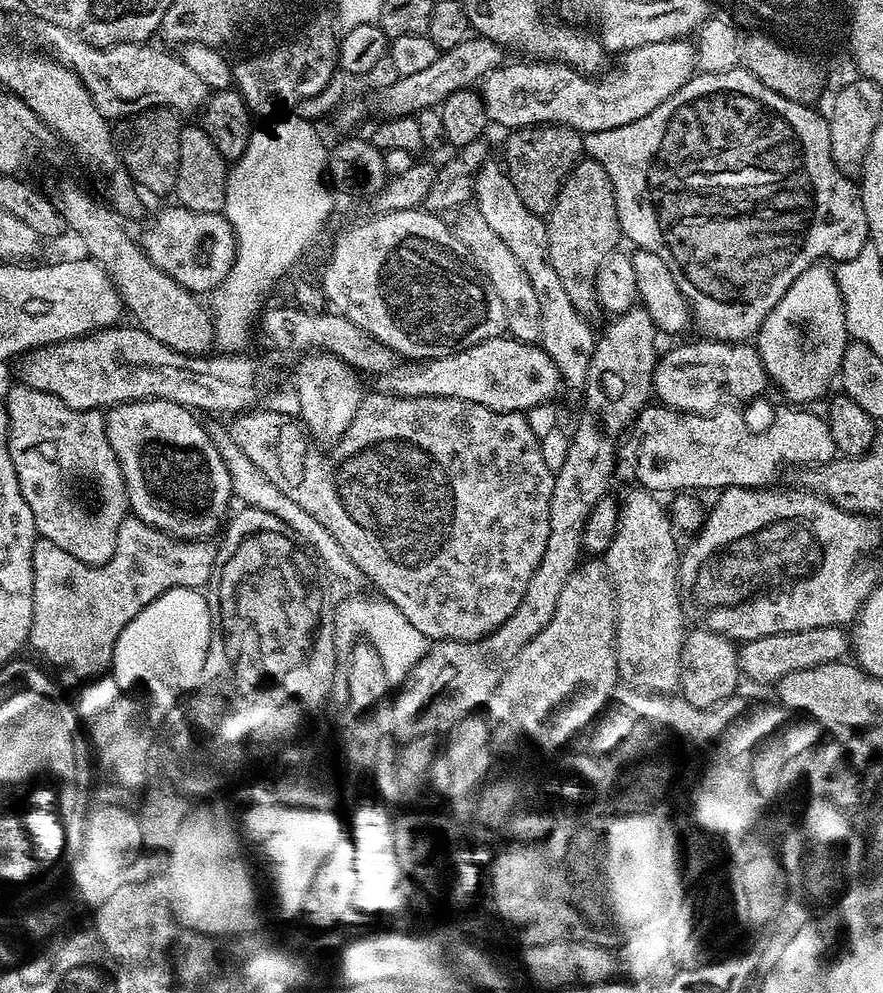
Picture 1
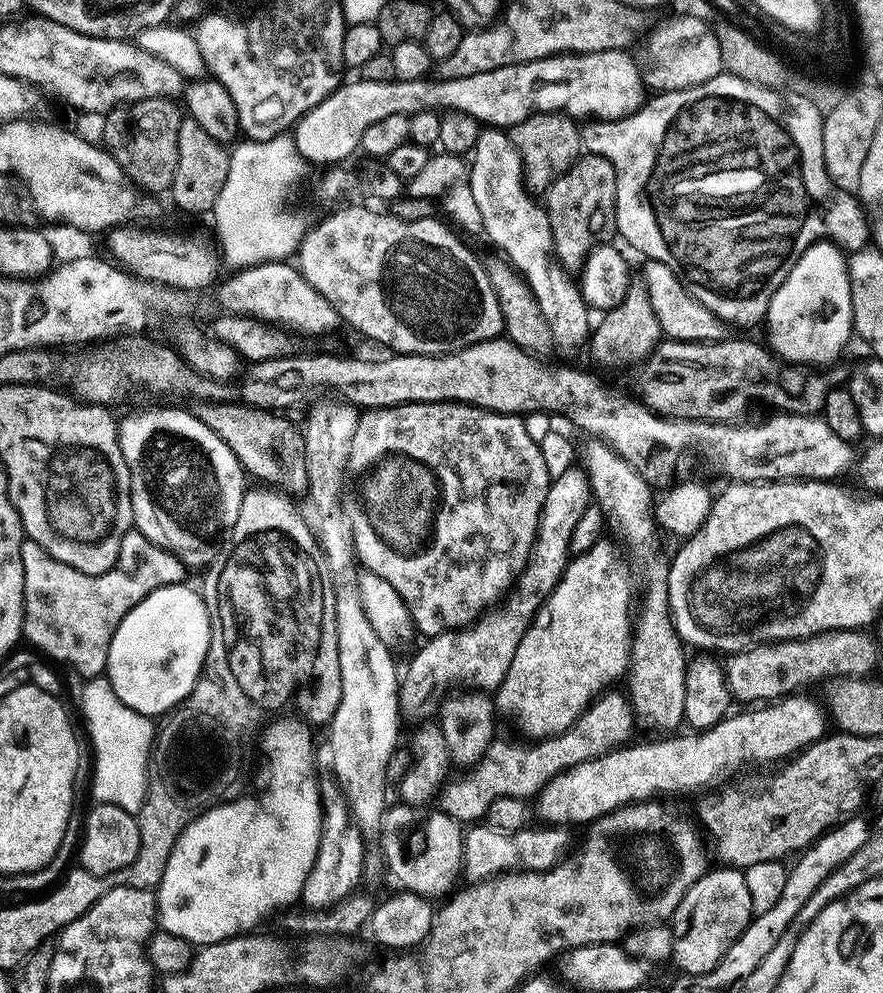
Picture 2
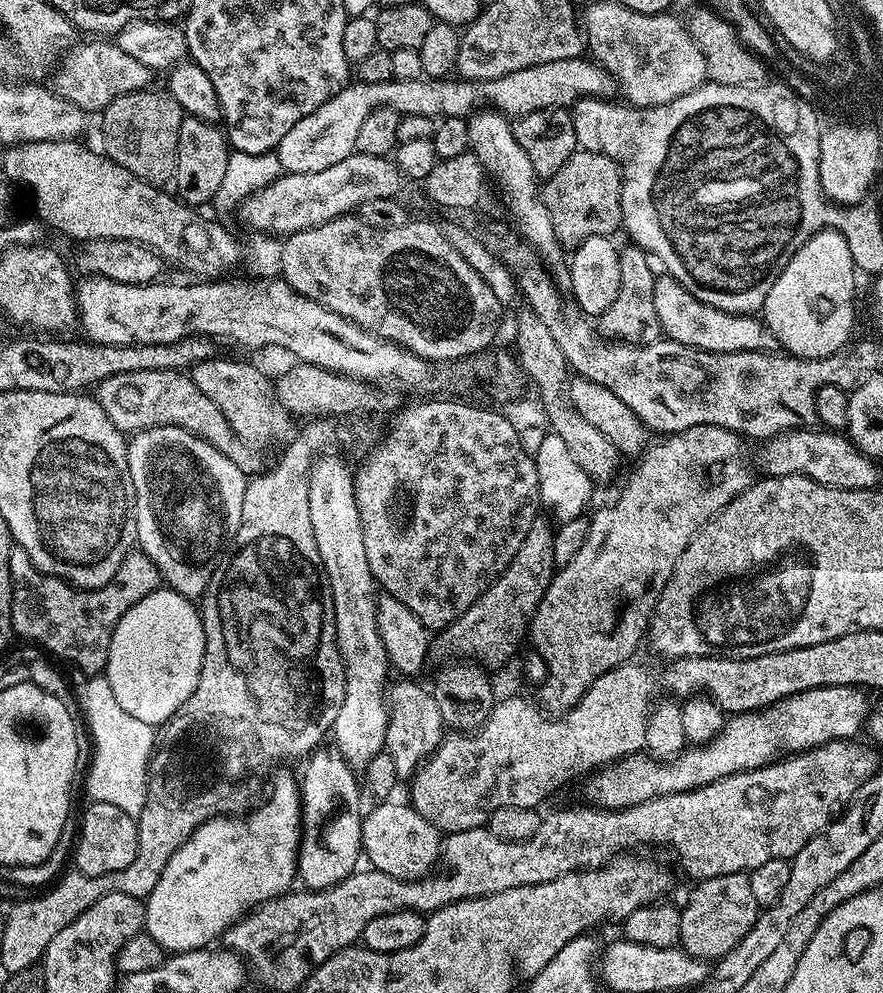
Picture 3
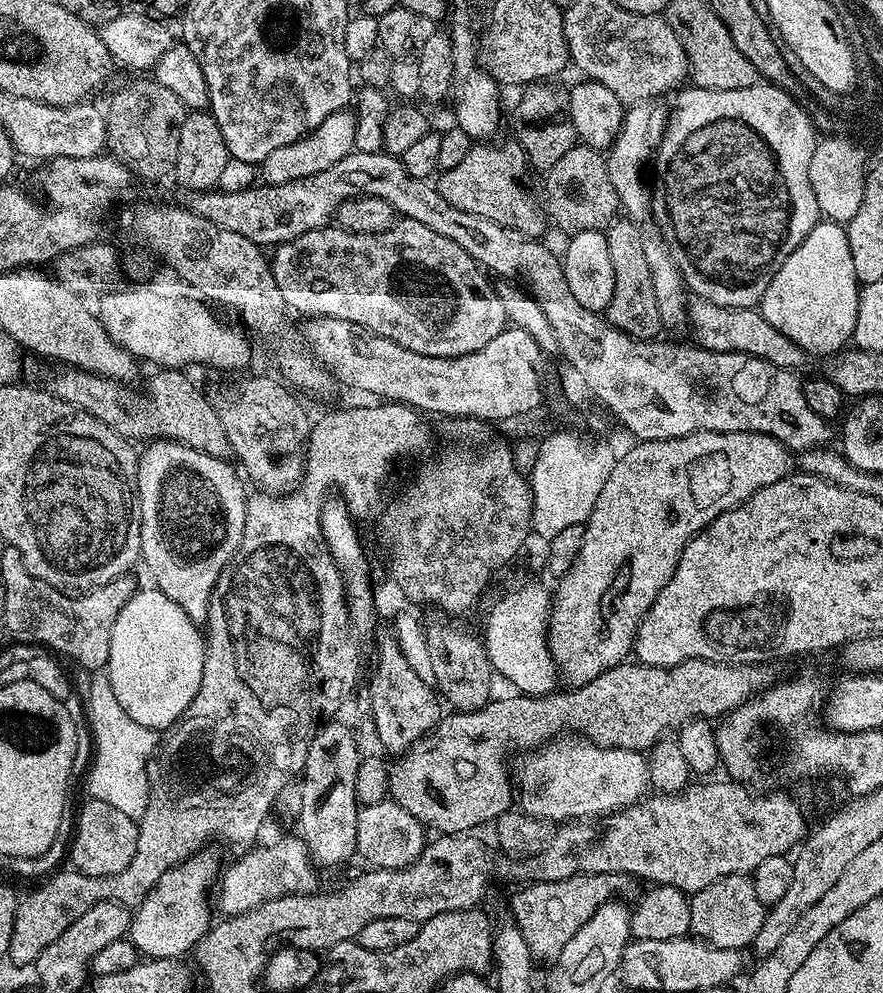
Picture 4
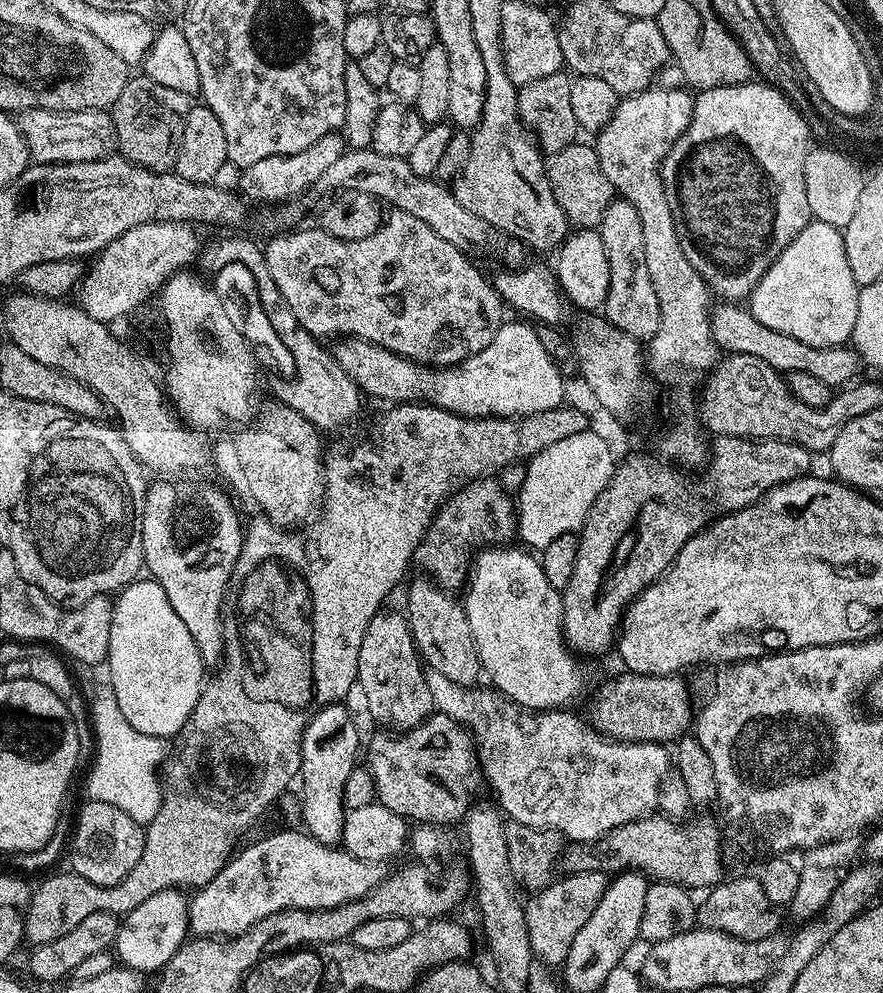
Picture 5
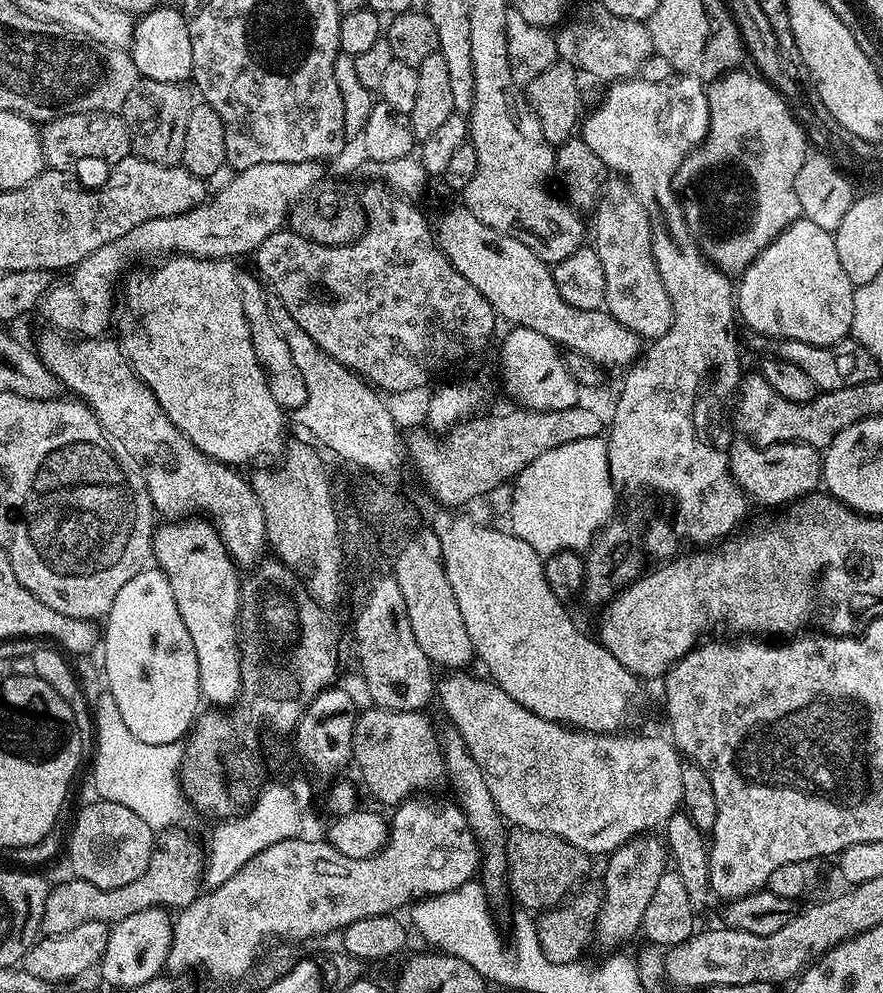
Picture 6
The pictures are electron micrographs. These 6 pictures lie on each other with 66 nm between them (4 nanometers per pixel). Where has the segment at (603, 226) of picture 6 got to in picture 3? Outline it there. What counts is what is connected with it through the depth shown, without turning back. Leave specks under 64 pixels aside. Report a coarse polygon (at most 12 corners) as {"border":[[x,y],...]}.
{"border":[[631,242],[620,248],[621,280],[598,317],[601,336],[652,344],[654,310],[653,261]]}

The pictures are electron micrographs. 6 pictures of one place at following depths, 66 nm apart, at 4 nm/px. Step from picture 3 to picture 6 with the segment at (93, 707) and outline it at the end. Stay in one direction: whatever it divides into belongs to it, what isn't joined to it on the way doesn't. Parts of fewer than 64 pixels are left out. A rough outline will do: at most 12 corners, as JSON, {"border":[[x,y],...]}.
{"border":[[94,706],[95,795],[168,830],[184,816],[184,744],[130,734]]}

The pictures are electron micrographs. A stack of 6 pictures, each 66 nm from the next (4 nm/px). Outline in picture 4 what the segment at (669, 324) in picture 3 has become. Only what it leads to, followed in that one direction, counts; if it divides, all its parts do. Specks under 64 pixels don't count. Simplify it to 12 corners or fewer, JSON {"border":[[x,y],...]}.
{"border":[[688,302],[695,343],[779,368],[810,360],[756,308]]}

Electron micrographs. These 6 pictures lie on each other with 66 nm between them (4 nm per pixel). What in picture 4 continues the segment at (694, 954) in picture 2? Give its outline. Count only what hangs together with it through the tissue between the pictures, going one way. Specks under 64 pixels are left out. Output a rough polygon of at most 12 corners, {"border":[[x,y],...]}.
{"border":[[751,875],[710,882],[689,899],[691,935],[747,949],[766,905]]}

